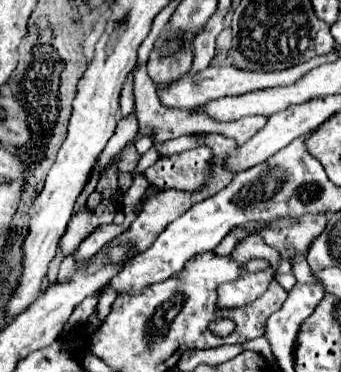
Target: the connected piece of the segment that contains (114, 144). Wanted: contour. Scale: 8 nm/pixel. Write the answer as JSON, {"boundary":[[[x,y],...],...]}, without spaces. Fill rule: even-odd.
{"boundary":[[[132,111],[128,117],[124,117],[124,119],[118,121],[114,135],[110,137],[110,141],[108,141],[108,145],[104,147],[104,151],[100,153],[98,171],[100,171],[102,167],[106,167],[106,165],[112,161],[112,157],[114,157],[118,151],[122,151],[132,139],[136,139],[136,135],[138,135],[138,119],[136,119],[136,111]]]}

